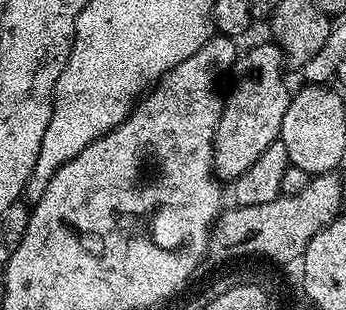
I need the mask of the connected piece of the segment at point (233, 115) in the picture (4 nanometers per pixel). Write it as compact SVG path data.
M272 41L257 43L250 51L242 50L233 64L233 88L224 96L213 142L213 170L222 180L237 179L259 158L259 153L267 149L267 145L280 140L283 113L287 113L291 98L291 87L285 84L285 67L287 56Z

